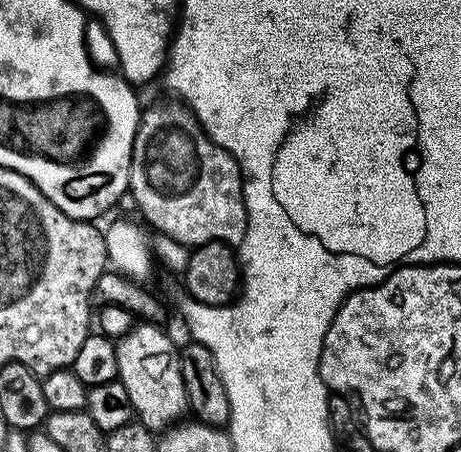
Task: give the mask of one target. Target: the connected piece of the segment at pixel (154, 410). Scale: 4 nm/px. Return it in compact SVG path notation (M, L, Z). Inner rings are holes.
M136 324L126 337L116 342L118 352L118 381L126 388L130 396L130 404L134 411L135 421L141 422L145 428L153 432L163 432L173 424L179 423L183 414L189 413L186 386L182 384L180 371L180 352L177 343L172 343L172 338L156 324Z

